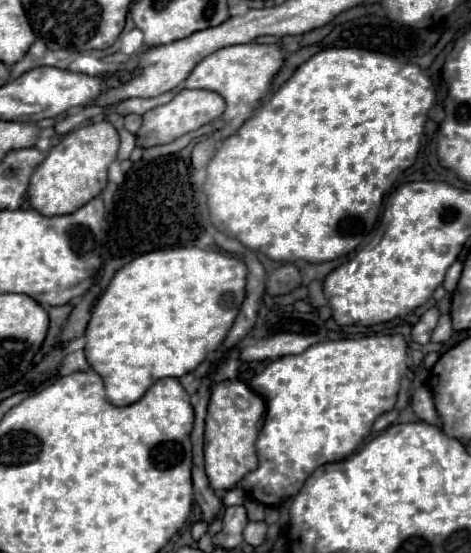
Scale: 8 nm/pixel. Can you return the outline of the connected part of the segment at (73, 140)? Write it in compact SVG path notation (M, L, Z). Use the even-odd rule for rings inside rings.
M106 119L70 131L56 147L50 149L46 159L32 173L28 187L32 209L46 217L66 215L84 207L92 197L98 197L106 187L108 167L116 159L118 145L118 131Z

